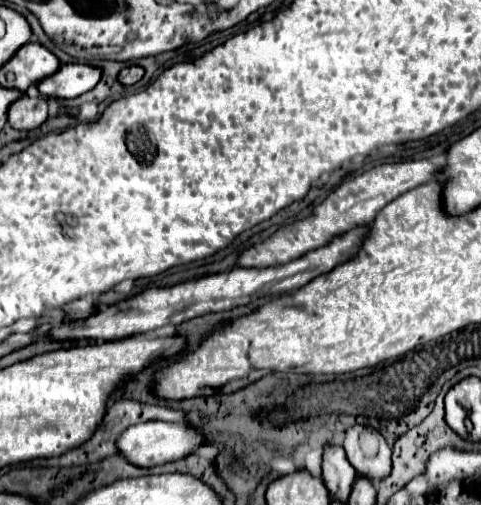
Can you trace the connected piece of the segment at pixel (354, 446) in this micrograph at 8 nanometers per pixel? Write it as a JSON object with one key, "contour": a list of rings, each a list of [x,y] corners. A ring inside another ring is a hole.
{"contour":[[[361,425],[351,427],[347,431],[347,435],[345,435],[343,447],[345,447],[349,463],[355,467],[359,477],[367,477],[373,485],[379,485],[383,479],[387,479],[391,475],[391,447],[385,443],[383,435],[377,433],[375,429],[361,427]],[[365,433],[377,435],[379,447],[377,447],[375,455],[365,455],[365,451],[363,451],[361,437]]]}

